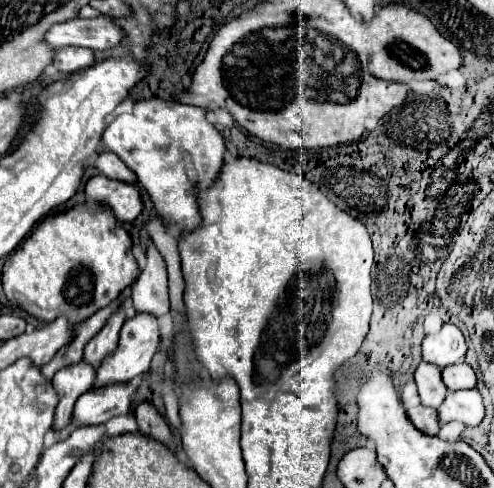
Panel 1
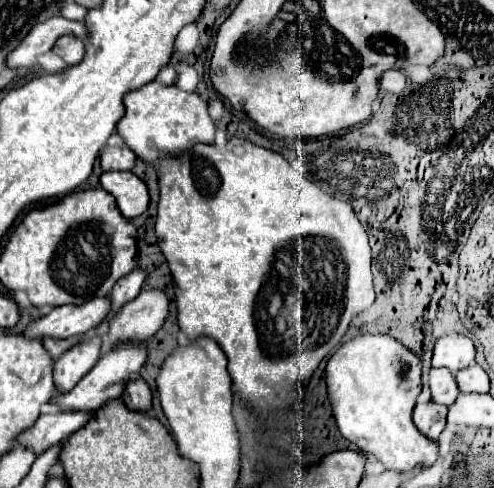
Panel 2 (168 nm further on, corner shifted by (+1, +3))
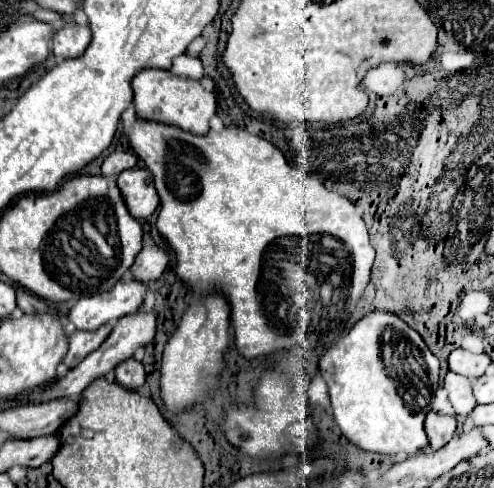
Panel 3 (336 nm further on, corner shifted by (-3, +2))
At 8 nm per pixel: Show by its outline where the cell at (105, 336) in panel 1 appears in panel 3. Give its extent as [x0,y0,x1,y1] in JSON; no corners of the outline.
[130,243,170,283]

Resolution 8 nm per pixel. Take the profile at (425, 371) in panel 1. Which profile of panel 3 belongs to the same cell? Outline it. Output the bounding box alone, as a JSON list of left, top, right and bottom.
[444,373,478,417]

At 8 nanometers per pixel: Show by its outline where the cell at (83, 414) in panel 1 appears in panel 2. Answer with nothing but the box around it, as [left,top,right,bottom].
[20,403,96,454]

